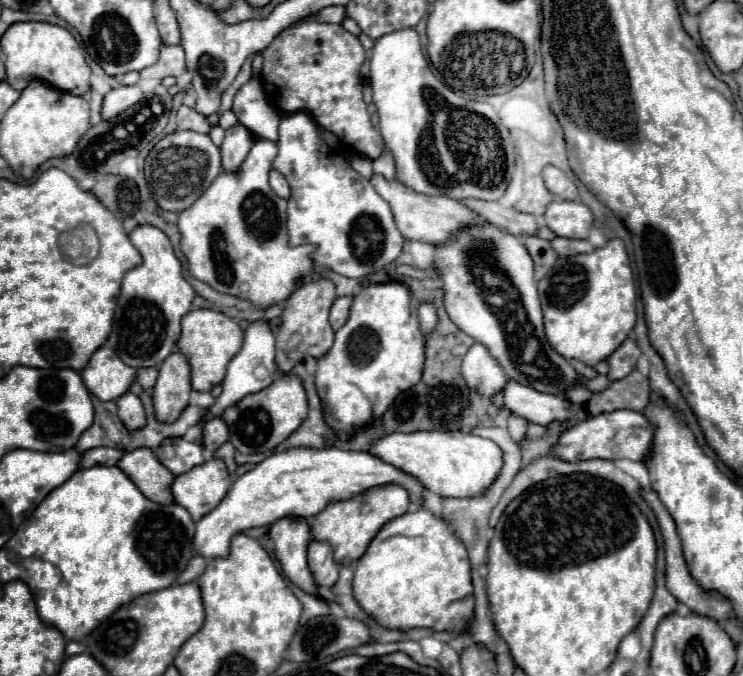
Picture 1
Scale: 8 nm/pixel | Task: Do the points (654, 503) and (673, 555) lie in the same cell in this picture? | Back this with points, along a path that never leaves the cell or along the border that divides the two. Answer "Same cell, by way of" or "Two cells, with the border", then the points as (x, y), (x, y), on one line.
Same cell, by way of (671, 544)

